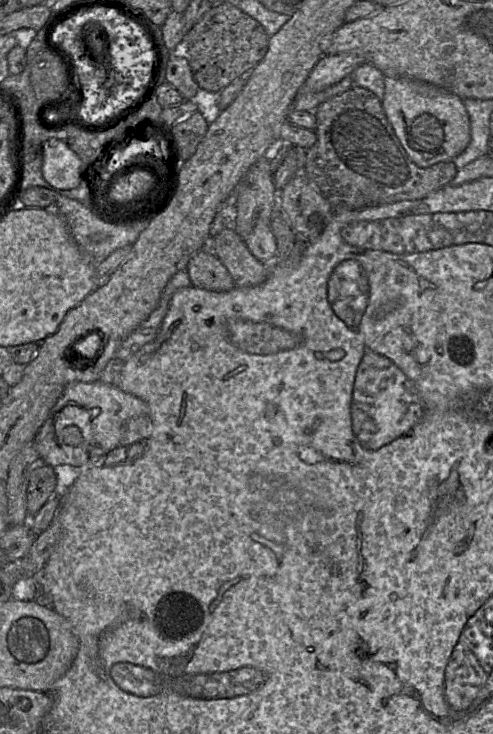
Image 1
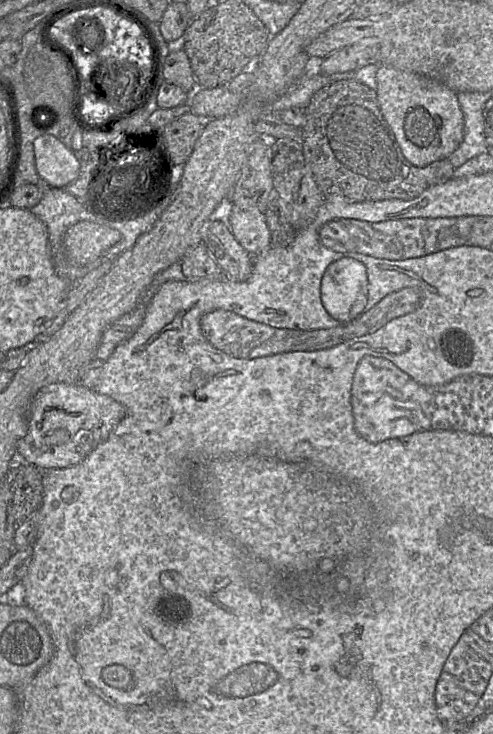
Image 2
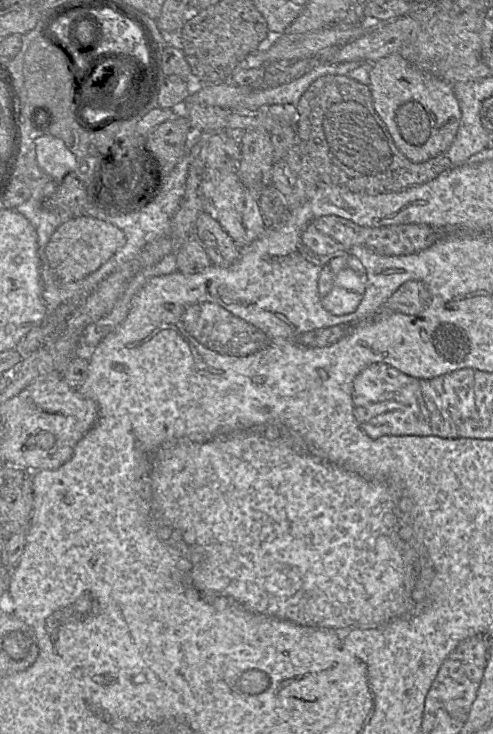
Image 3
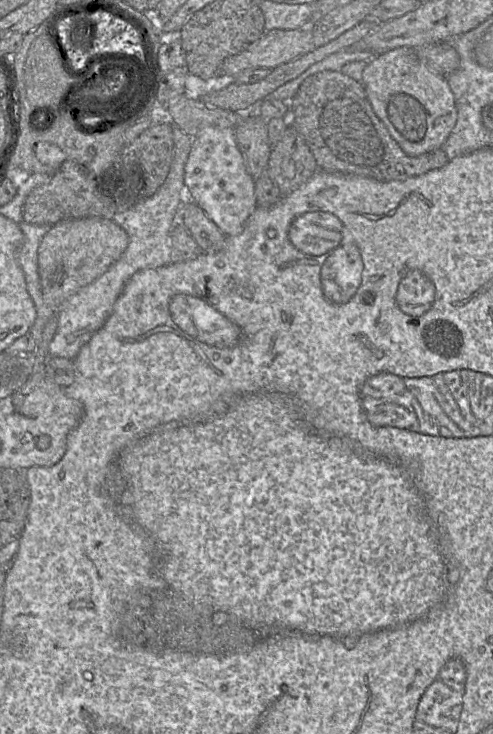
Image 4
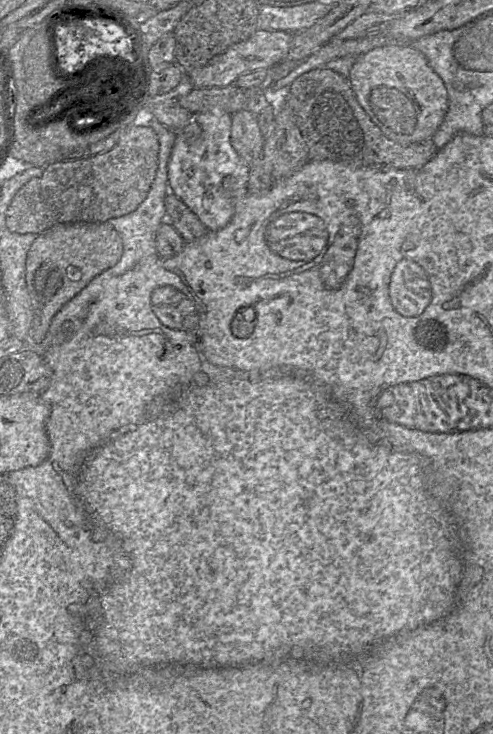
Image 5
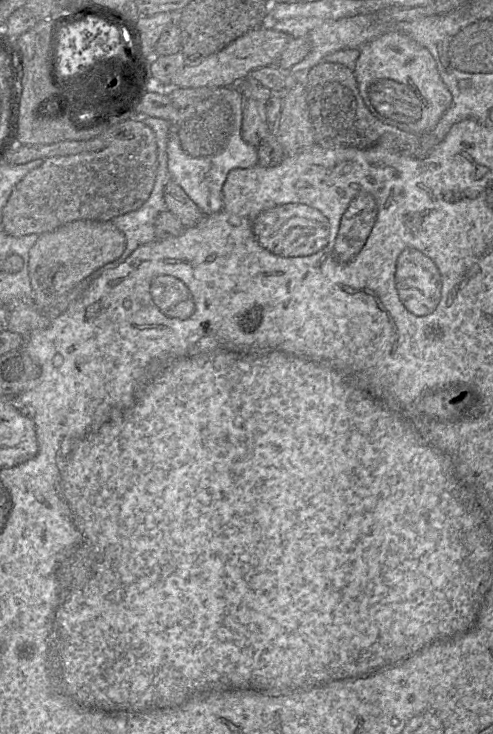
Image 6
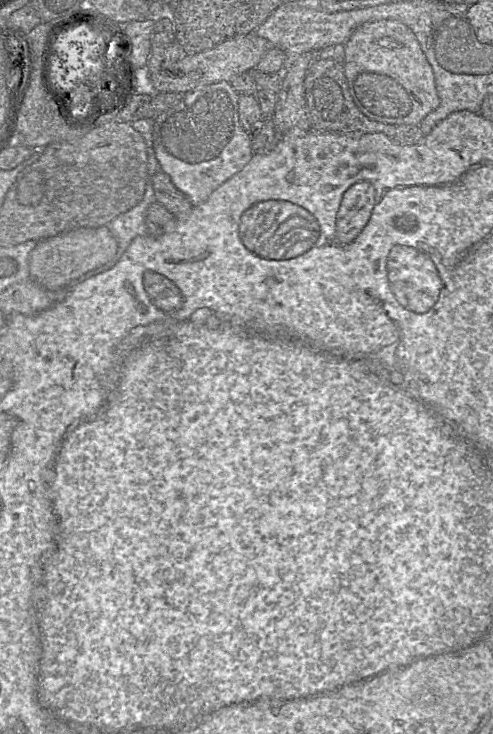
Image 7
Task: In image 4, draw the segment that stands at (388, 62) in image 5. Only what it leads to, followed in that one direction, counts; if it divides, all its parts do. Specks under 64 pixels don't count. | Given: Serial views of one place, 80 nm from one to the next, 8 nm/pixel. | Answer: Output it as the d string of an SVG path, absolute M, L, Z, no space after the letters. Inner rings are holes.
M400 47L375 55L363 70L362 85L367 99L391 137L410 156L442 148L457 121L453 92L446 77L430 71L418 58L415 48Z

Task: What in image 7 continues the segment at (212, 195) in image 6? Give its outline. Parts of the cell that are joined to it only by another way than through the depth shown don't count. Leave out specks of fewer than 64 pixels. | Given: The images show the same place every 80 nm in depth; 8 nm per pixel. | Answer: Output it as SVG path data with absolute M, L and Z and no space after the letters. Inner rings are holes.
M221 81L183 94L177 104L154 118L152 141L160 170L170 177L193 206L204 203L219 186L241 171L254 155L250 135L240 123L238 99L239 94L230 83Z

